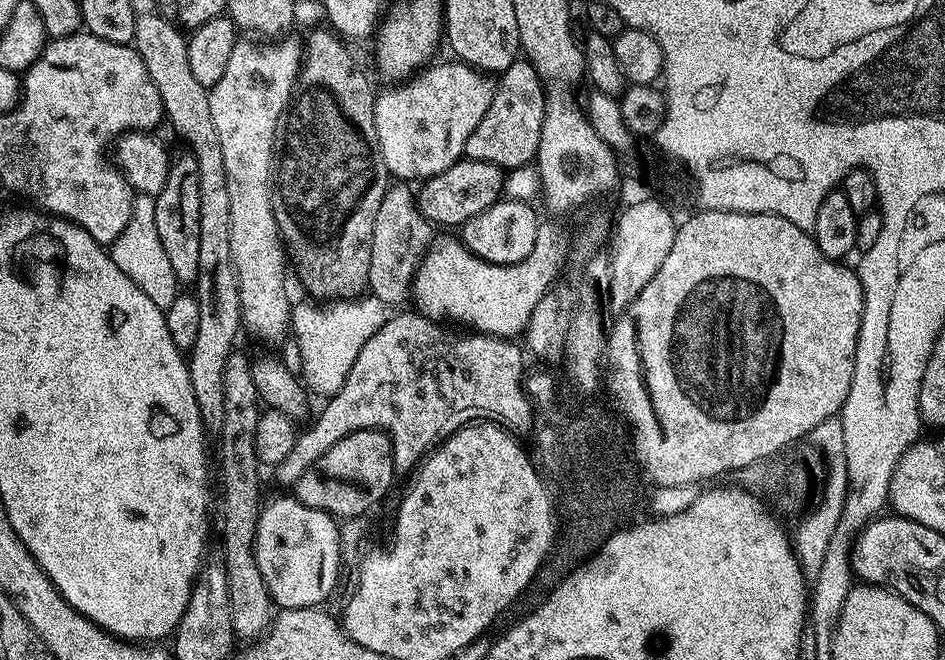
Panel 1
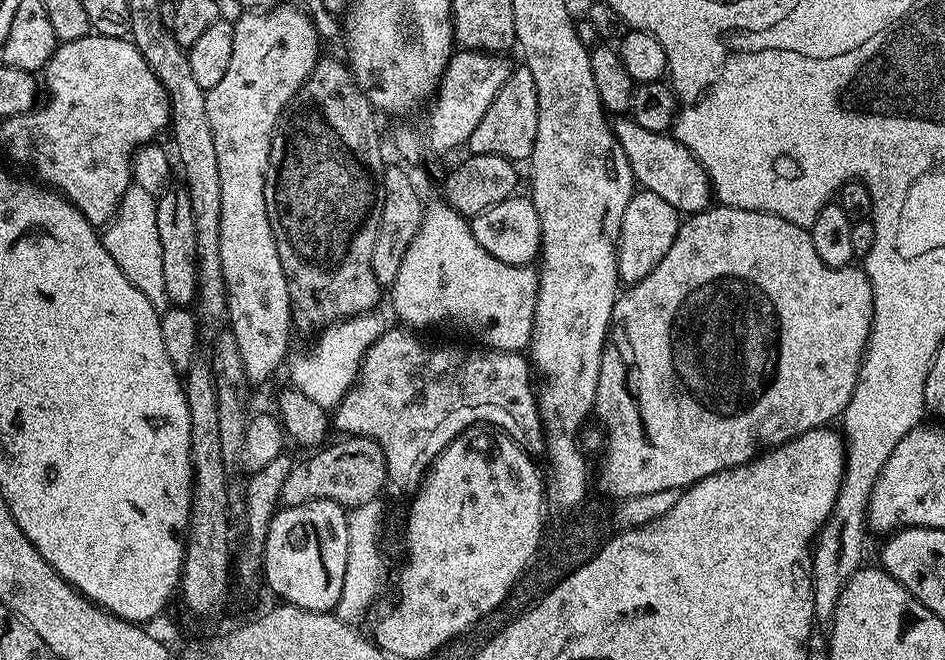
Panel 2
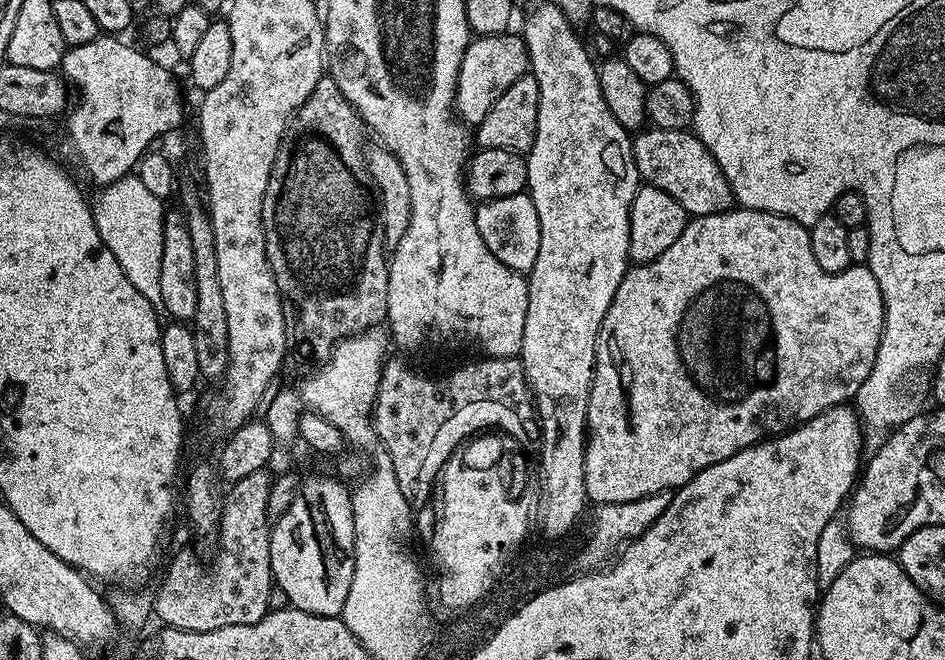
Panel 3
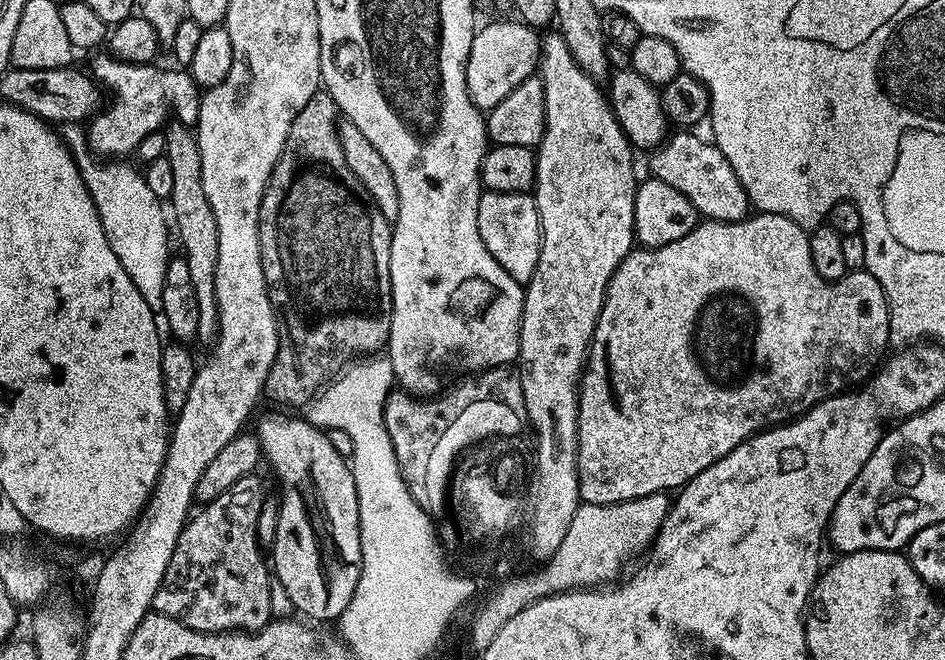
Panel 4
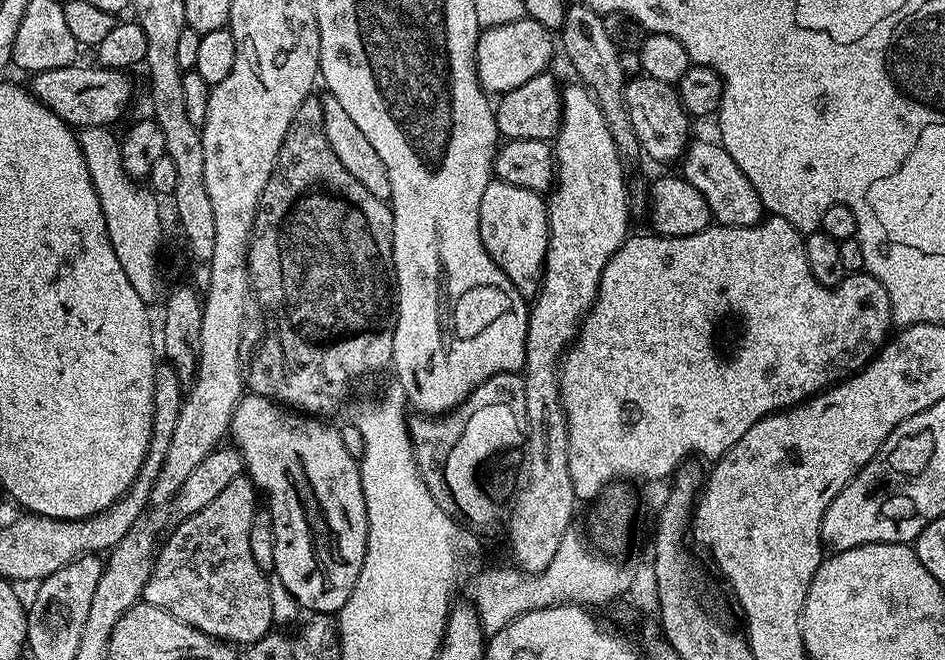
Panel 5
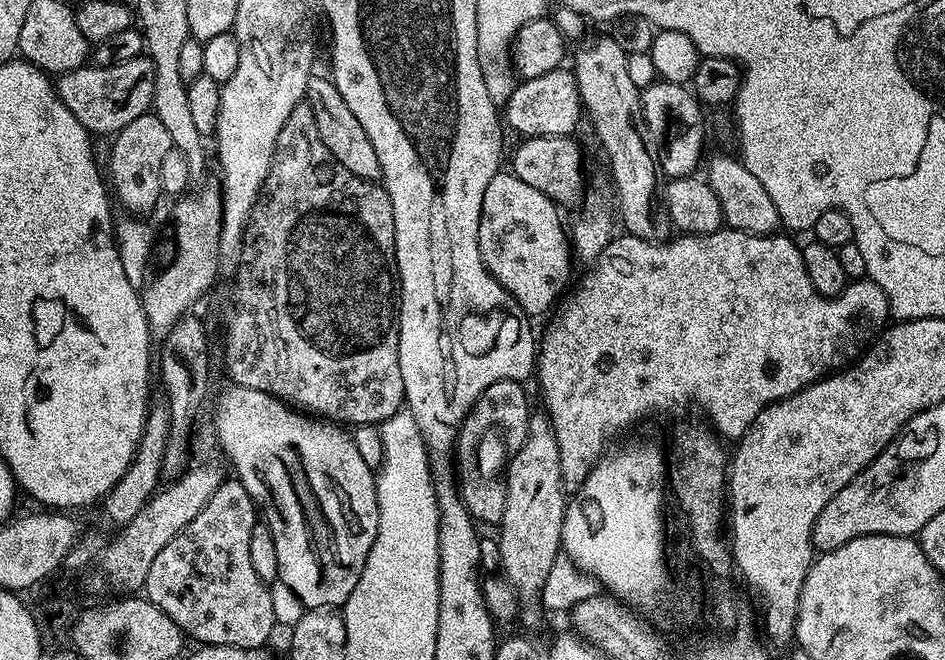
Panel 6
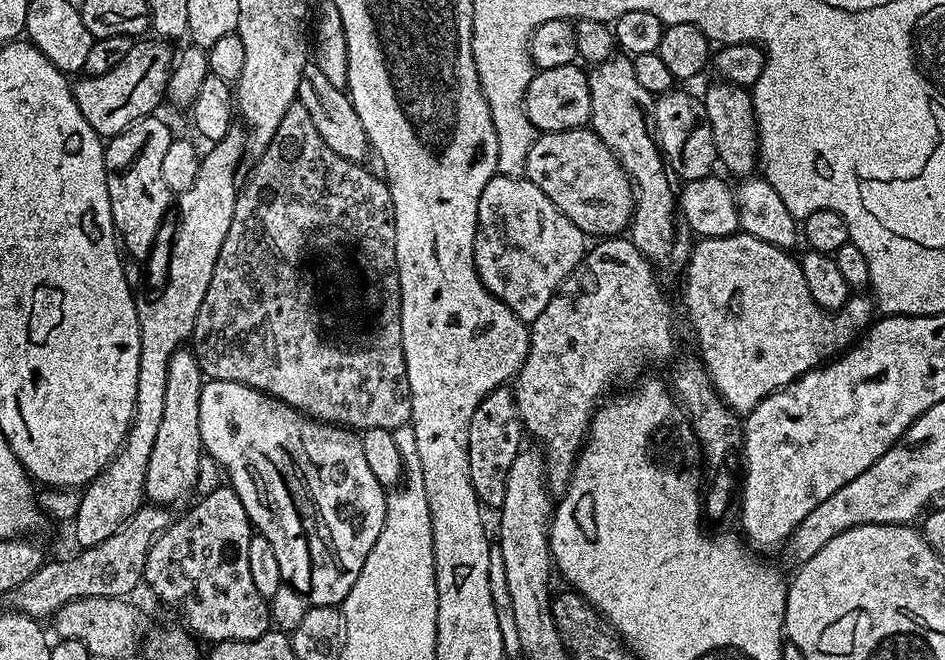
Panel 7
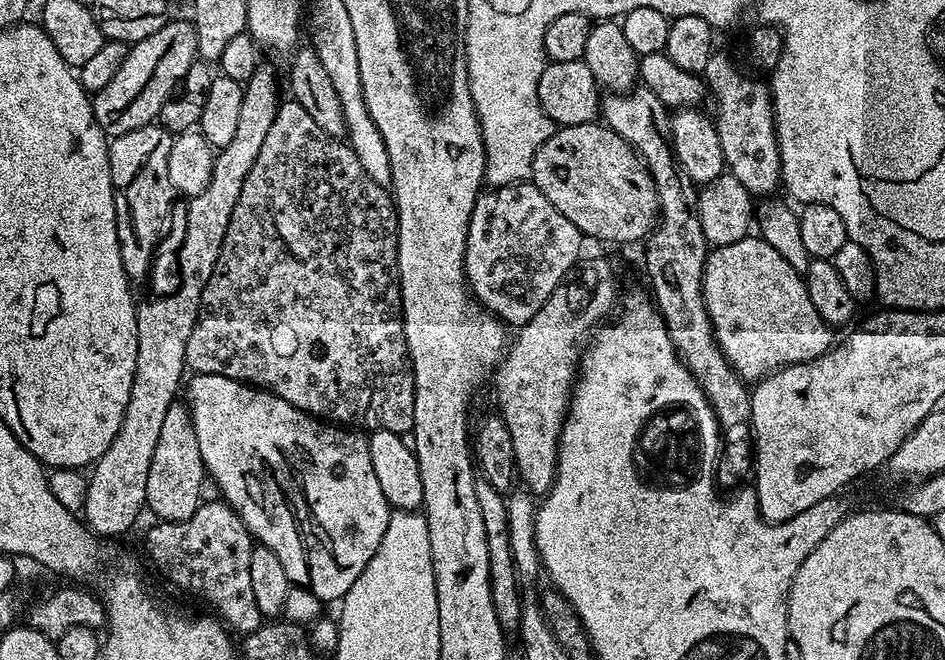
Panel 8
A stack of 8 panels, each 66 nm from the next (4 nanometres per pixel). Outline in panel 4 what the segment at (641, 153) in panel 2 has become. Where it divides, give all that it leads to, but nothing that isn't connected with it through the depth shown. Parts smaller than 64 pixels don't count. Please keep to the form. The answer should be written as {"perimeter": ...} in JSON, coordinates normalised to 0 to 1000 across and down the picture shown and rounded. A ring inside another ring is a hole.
{"perimeter":[[[715,197],[703,217],[689,226],[687,236],[690,238],[686,242],[690,253],[689,265],[705,276],[705,282],[713,282],[713,288],[726,294],[745,333],[777,336],[787,332],[793,326],[794,311],[785,276],[781,276],[781,264],[777,264],[777,252],[768,245],[768,233],[764,233],[752,211],[744,212],[737,203],[732,197]]]}

